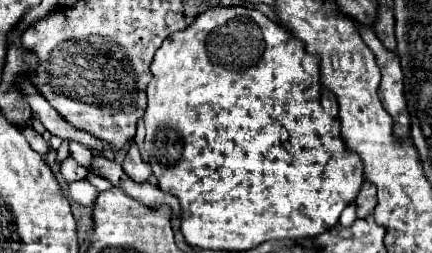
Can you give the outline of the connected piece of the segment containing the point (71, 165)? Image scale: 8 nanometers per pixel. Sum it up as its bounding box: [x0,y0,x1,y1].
[60,157,88,183]

